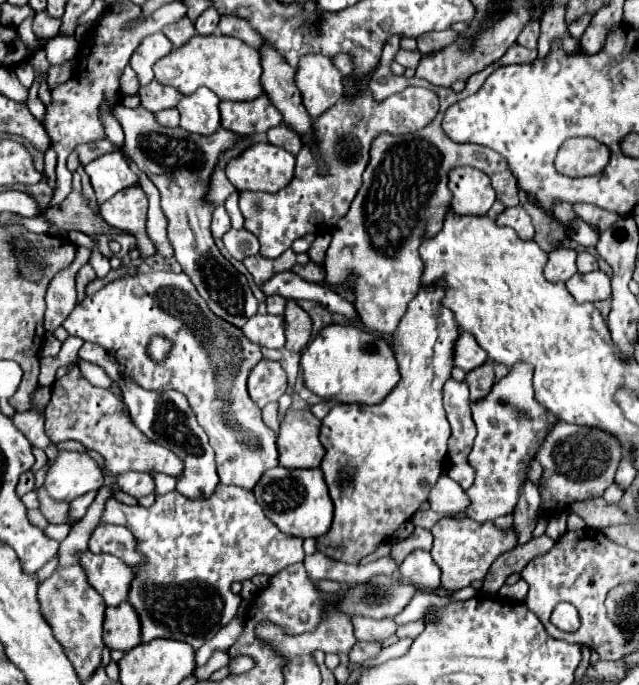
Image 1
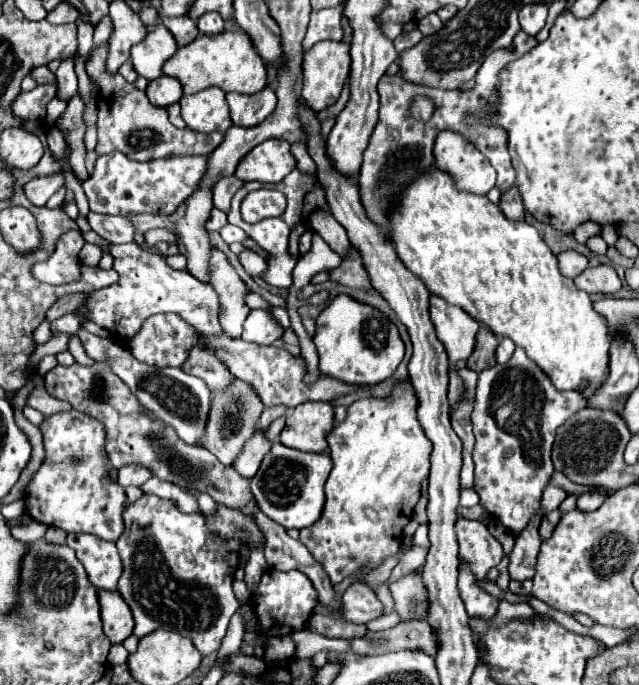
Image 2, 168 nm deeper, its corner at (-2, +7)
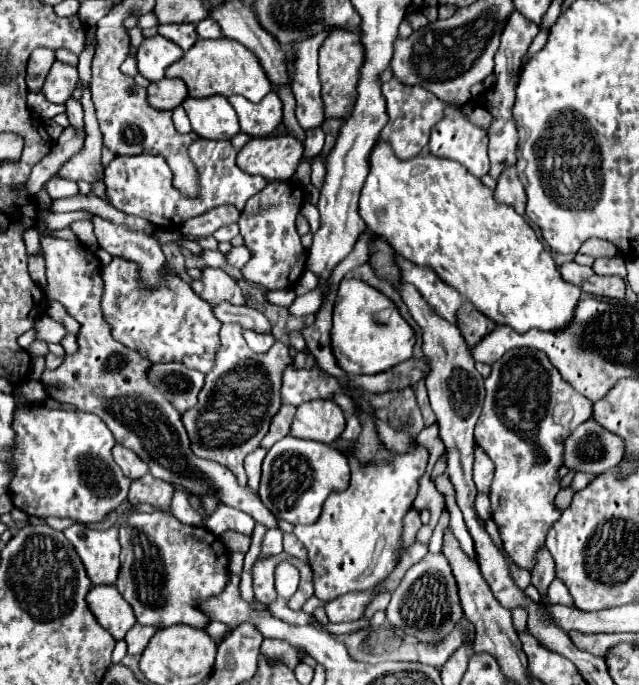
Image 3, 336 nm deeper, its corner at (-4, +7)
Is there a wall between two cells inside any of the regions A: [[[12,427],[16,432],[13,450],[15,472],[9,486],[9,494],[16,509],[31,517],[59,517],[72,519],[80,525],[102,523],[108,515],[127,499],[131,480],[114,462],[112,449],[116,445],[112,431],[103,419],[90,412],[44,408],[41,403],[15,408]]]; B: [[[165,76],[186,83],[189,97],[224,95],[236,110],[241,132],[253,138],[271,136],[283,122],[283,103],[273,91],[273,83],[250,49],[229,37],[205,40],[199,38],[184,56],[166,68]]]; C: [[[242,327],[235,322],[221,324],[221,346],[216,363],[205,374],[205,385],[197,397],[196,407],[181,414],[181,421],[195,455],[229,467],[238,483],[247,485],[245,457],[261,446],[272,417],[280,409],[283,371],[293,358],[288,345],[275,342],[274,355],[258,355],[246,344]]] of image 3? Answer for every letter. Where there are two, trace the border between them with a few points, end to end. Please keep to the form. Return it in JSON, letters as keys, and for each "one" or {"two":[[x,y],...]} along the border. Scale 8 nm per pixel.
{"A":"one","B":{"two":[[272,91],[270,90],[257,102],[250,100],[242,94],[232,94],[228,98]]},"C":"one"}

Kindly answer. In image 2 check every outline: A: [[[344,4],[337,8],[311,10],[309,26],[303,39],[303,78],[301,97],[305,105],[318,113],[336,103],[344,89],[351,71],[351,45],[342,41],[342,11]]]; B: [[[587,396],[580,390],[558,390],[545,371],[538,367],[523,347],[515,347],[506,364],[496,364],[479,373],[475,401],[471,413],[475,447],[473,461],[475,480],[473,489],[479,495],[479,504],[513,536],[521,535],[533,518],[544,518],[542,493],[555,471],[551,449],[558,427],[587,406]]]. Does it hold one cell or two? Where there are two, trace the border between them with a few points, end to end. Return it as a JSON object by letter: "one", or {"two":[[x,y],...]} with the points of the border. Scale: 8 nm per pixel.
{"A":{"two":[[341,41],[331,39],[320,40],[305,52]]},"B":"one"}

